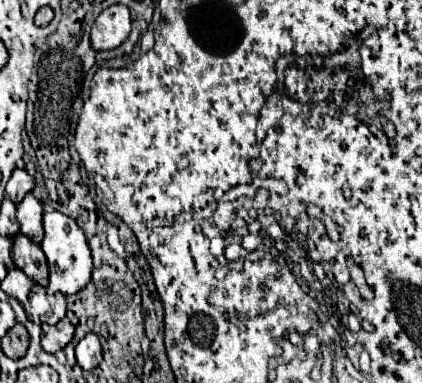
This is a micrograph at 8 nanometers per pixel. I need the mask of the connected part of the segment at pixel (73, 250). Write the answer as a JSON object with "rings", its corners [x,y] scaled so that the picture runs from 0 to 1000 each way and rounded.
{"rings":[[[107,548],[102,554],[102,601],[107,621],[97,632],[97,648],[116,679],[116,742],[111,762],[145,762],[145,768],[182,768],[206,747],[216,731],[216,705],[220,705],[220,679],[216,658],[206,642],[206,627],[197,616],[197,601],[182,590],[182,580],[164,564],[154,564],[140,548]]]}

